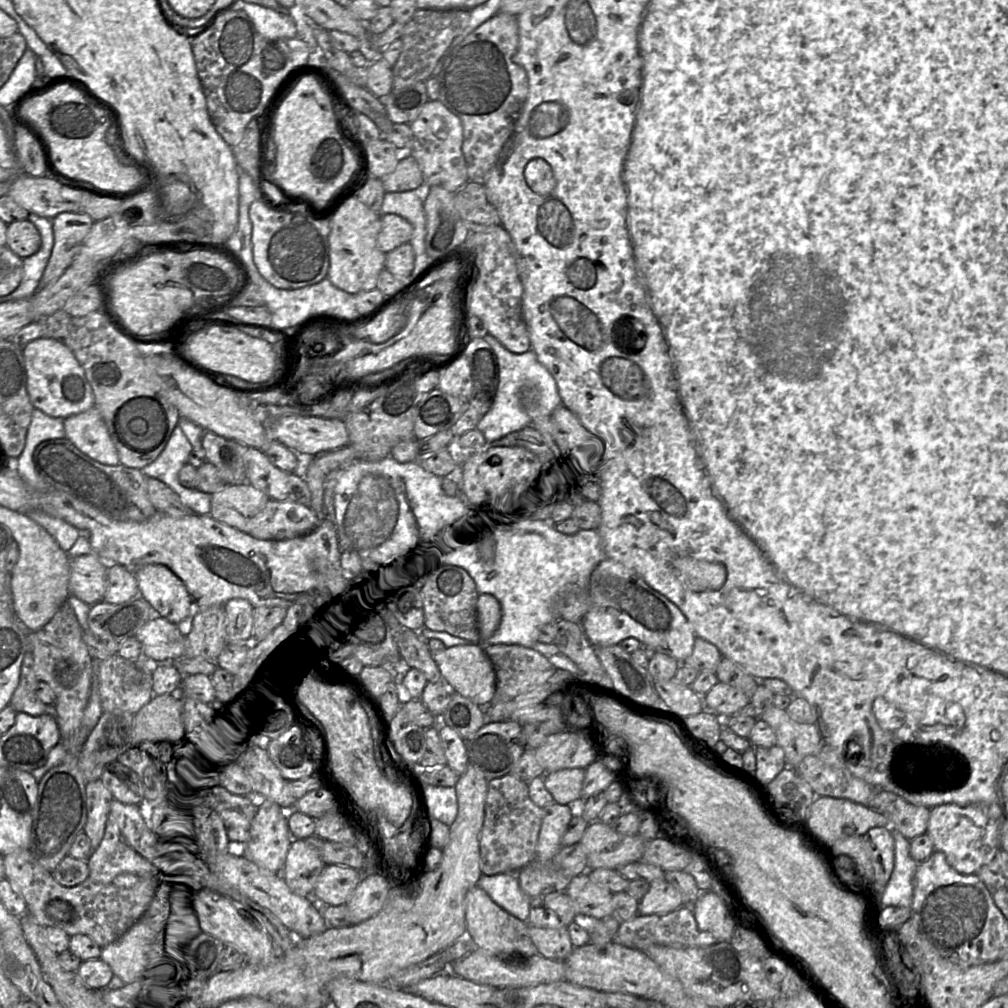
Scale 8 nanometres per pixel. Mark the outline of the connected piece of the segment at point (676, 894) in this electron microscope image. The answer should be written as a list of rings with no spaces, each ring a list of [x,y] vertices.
[[[652,882],[646,895],[639,901],[639,915],[667,914],[684,906],[680,892],[668,883]]]

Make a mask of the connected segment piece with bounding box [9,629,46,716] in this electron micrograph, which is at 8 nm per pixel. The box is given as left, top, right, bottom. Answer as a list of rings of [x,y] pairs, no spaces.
[[[27,629],[25,631],[28,633],[28,651],[25,653],[22,662],[20,682],[11,697],[9,705],[17,713],[23,712],[31,716],[40,716],[46,714],[46,705],[35,694],[38,679],[33,669],[34,660],[29,644],[29,633],[33,631]]]

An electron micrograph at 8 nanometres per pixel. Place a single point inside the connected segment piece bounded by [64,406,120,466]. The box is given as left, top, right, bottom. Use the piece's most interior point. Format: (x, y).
(87, 430)

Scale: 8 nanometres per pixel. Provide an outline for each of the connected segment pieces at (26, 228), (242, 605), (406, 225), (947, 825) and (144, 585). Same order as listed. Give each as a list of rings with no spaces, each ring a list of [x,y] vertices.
[[[27,220],[7,225],[6,246],[22,259],[35,254],[41,247],[41,235],[36,226]]]
[[[232,598],[224,605],[227,617],[228,642],[251,641],[254,619],[252,604],[242,598]]]
[[[385,214],[381,217],[377,247],[383,253],[388,253],[409,242],[412,234],[413,226],[407,219],[397,214]]]
[[[943,804],[930,809],[930,818],[927,833],[931,837],[936,851],[942,852],[948,864],[960,874],[976,874],[984,865],[990,863],[1001,850],[1000,823],[1002,819],[1001,809],[997,805],[958,805]]]
[[[145,564],[135,570],[139,595],[157,611],[158,616],[178,624],[198,607],[183,581],[163,564]]]

